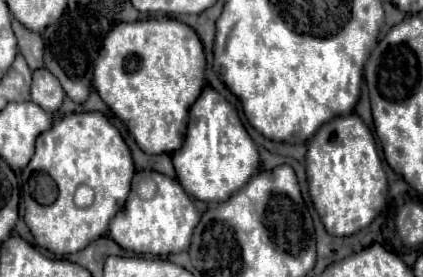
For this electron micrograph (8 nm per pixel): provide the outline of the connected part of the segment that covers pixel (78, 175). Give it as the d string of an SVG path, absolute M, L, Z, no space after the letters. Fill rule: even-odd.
M73 112L55 122L51 130L37 138L35 156L25 170L27 178L31 170L47 170L59 186L59 198L55 198L51 206L39 206L31 194L25 198L25 224L35 236L35 242L57 256L83 250L89 242L107 234L109 220L125 204L135 174L131 150L119 130L101 112ZM81 184L95 190L95 202L89 208L79 208L73 202L73 192Z

